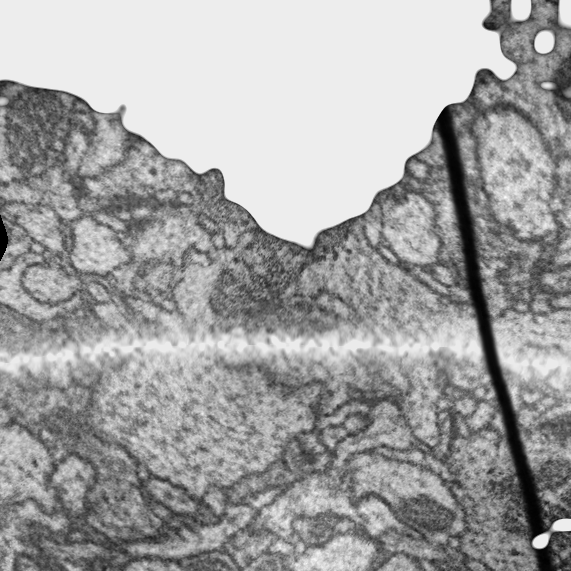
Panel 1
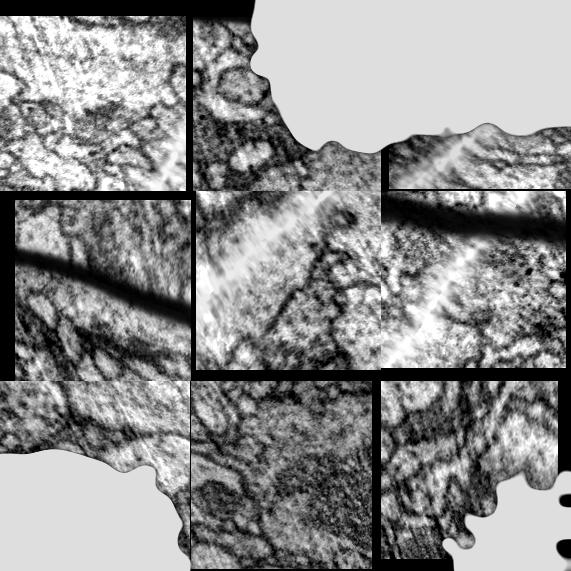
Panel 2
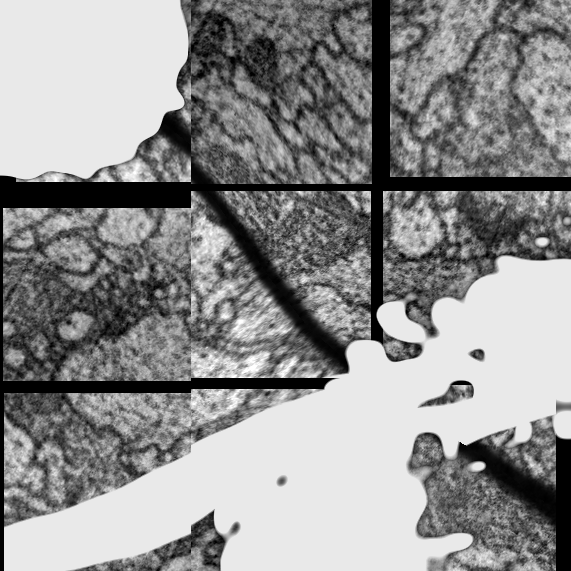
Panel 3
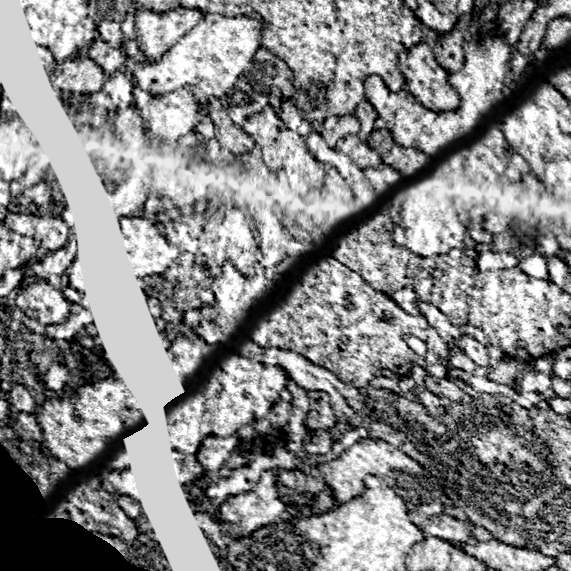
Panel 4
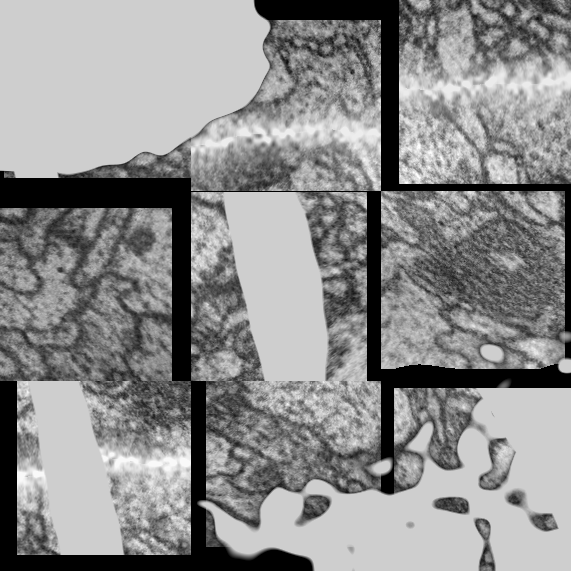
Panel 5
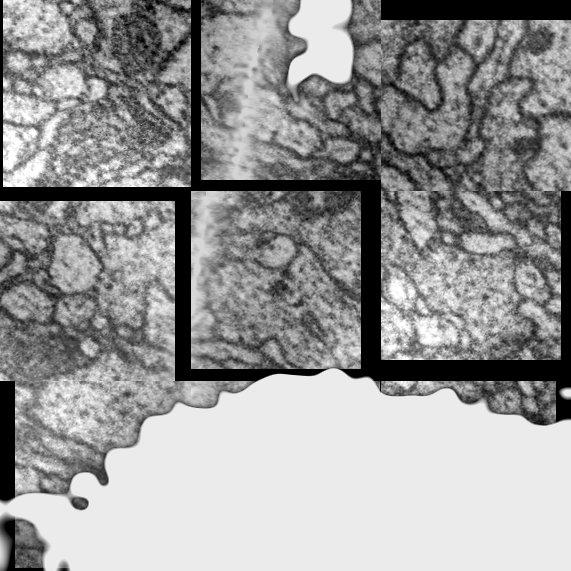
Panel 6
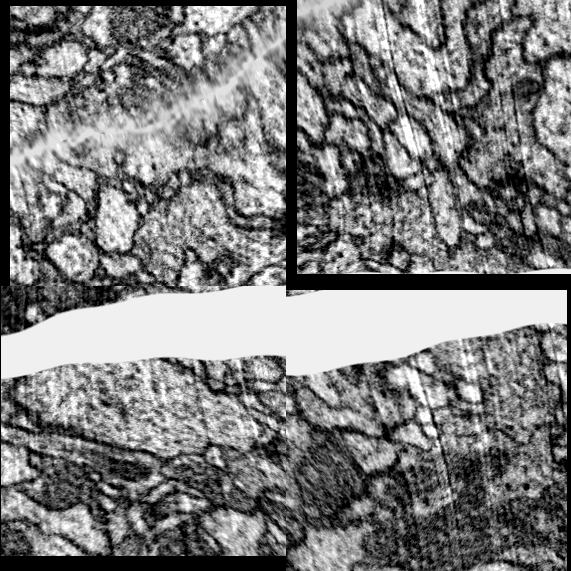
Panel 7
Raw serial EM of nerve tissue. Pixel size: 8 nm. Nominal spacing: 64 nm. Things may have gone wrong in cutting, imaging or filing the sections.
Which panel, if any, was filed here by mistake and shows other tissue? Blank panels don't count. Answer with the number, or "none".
none

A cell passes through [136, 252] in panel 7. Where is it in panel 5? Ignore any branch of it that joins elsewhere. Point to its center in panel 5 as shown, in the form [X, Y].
[319, 79]

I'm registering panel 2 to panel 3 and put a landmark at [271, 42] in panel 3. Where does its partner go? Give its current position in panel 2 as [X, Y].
[103, 111]

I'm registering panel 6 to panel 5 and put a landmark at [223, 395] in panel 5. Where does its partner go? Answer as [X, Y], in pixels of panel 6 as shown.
[28, 416]

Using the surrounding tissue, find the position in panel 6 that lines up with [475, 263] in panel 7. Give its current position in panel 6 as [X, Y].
[449, 264]

